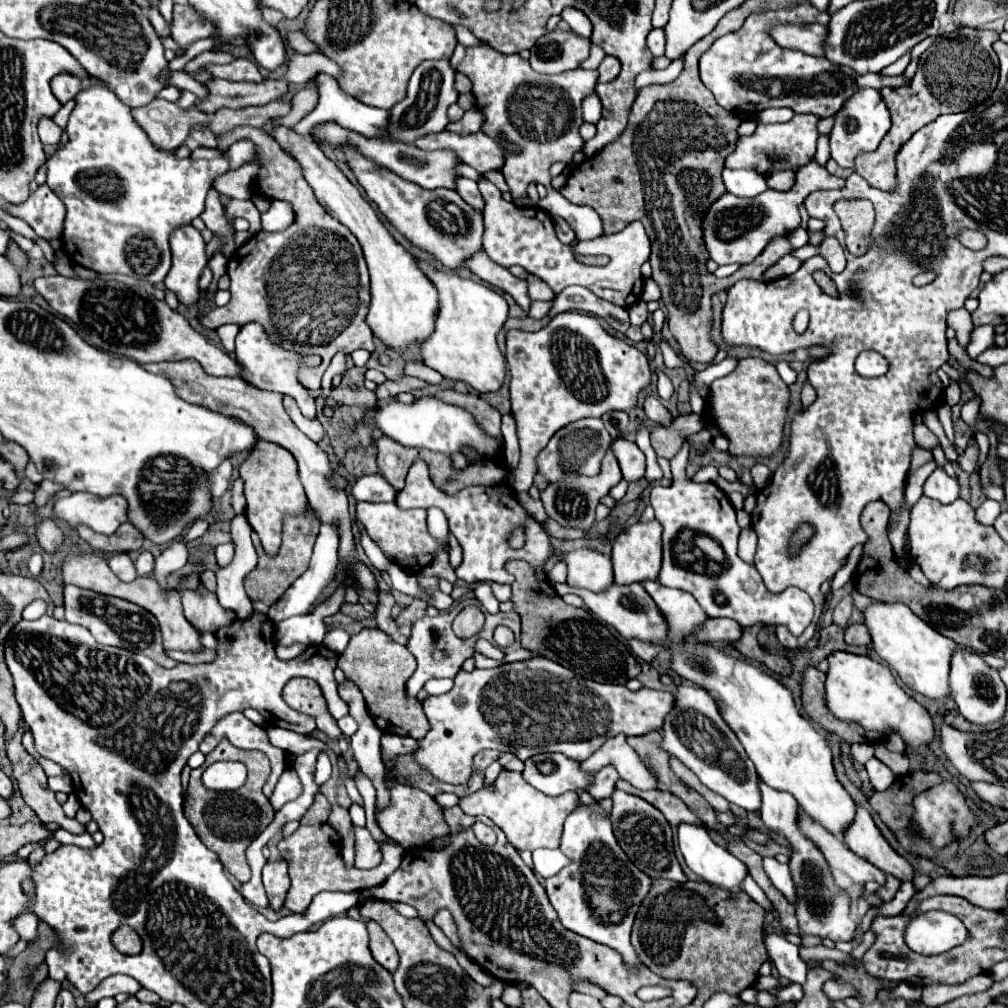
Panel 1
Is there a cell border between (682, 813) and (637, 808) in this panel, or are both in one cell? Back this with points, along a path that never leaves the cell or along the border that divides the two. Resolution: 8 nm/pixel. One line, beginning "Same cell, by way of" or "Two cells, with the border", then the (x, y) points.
Two cells, with the border (617, 788), (626, 793), (637, 795), (651, 803), (657, 810), (662, 812), (666, 821), (672, 826)

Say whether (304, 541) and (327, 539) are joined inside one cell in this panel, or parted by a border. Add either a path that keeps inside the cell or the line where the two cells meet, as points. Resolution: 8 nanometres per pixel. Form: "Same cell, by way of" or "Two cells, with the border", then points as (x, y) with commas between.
Two cells, with the border (270, 607), (308, 569), (315, 542), (320, 527), (323, 524)

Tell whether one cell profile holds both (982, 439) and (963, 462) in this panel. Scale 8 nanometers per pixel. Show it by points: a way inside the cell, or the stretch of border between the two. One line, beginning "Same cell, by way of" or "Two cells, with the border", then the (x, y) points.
Two cells, with the border (973, 437), (975, 439), (975, 442), (979, 446), (979, 458), (977, 460), (977, 464), (975, 467), (975, 473)

